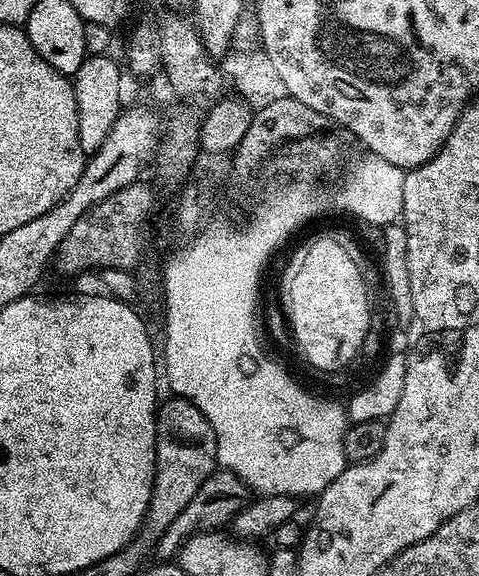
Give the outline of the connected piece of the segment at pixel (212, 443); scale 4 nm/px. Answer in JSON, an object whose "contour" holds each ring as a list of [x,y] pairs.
{"contour":[[[170,395],[159,404],[156,420],[158,434],[156,435],[156,463],[154,464],[154,486],[152,499],[146,512],[144,533],[150,539],[157,539],[188,507],[192,495],[200,491],[200,487],[219,468],[216,435],[208,423],[206,416],[188,399]]]}

